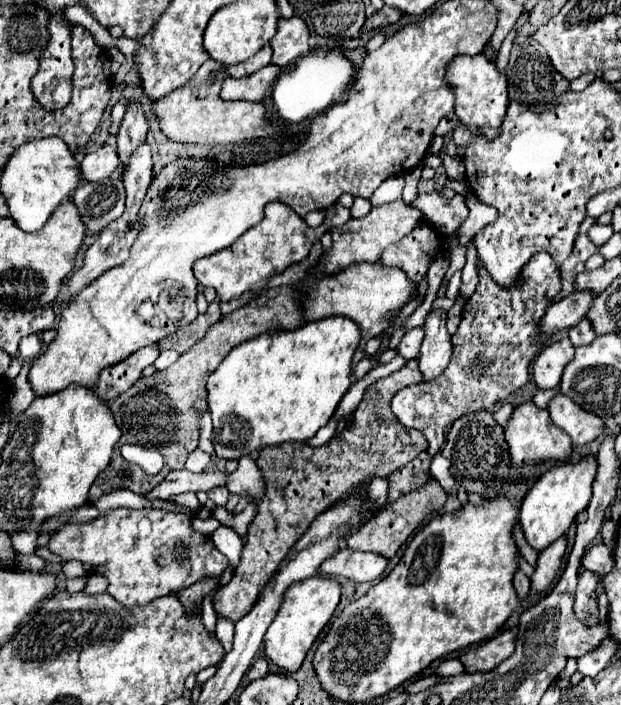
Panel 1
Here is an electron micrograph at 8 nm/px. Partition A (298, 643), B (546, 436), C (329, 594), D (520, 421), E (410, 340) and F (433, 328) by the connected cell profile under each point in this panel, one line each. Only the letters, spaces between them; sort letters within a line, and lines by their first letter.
A C
B D
E
F

